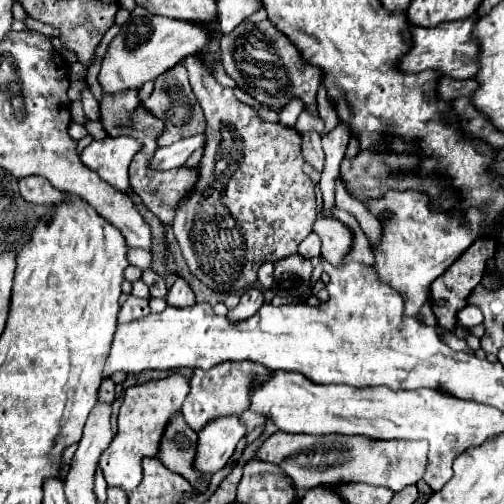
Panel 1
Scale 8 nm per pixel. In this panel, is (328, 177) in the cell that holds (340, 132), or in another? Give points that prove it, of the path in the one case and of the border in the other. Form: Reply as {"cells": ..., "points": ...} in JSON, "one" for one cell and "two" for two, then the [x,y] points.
{"cells":"one","points":[[336,155]]}

